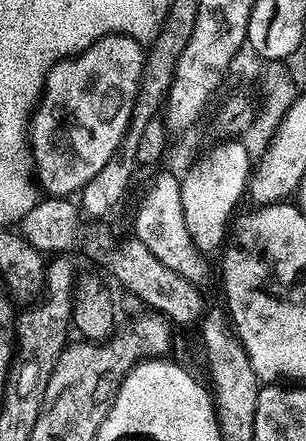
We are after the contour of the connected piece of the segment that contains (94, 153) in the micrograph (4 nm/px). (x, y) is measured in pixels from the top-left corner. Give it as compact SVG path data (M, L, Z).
M104 36L85 52L59 60L44 83L44 95L30 121L30 147L38 184L53 197L79 193L118 150L130 122L144 73L146 48L129 36Z

